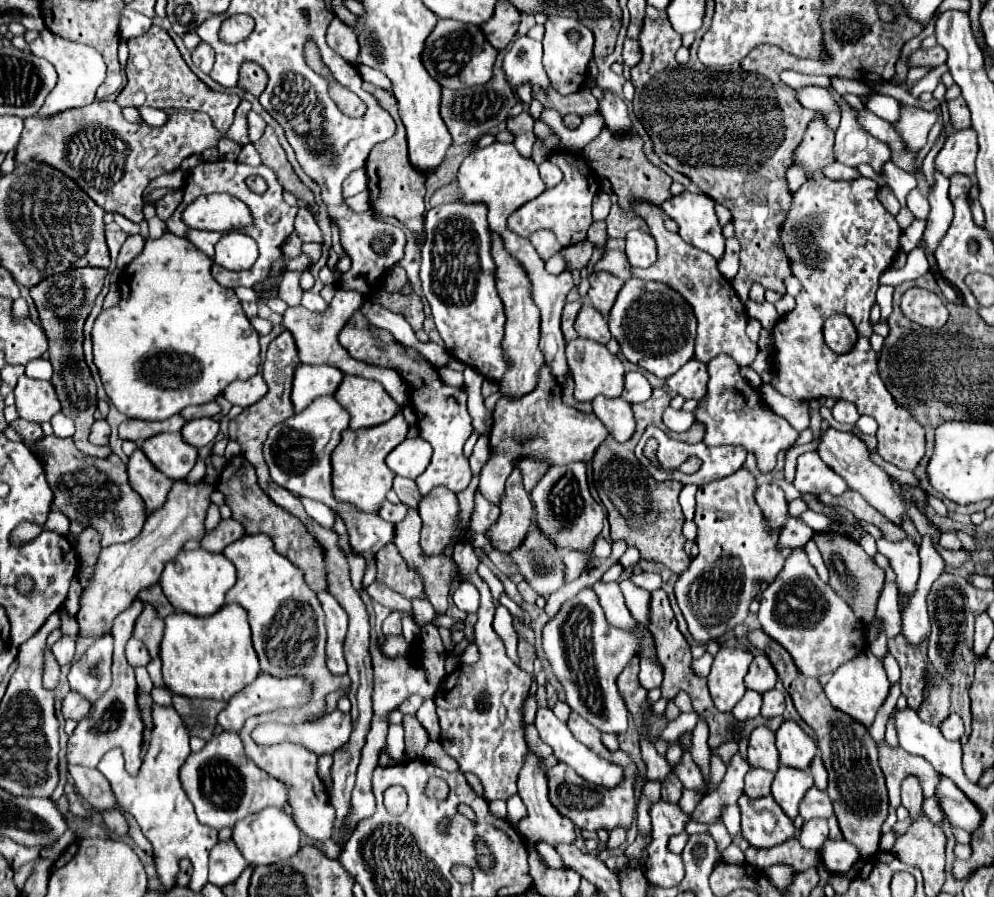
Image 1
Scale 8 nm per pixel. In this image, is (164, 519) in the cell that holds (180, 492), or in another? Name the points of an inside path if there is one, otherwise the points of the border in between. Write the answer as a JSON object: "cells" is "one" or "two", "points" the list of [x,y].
{"cells":"one","points":[[182,510]]}

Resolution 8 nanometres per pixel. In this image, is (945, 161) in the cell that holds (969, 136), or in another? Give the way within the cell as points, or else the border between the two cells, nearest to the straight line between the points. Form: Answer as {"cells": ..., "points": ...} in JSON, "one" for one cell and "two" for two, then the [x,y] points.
{"cells":"one","points":[[958,148]]}

